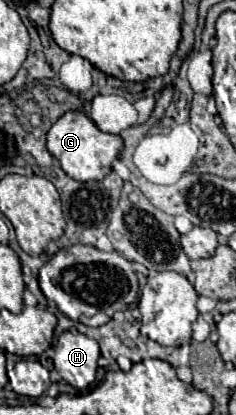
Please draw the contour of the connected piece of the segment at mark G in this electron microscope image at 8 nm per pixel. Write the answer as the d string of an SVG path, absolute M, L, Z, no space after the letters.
M64 112L48 130L46 138L48 152L60 162L62 170L80 182L102 180L110 170L114 158L118 158L122 150L122 138L114 134L104 134L98 126L82 112Z

